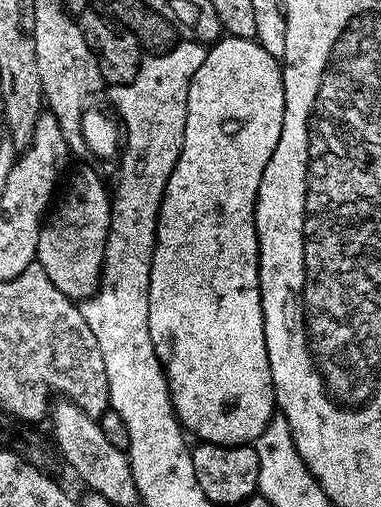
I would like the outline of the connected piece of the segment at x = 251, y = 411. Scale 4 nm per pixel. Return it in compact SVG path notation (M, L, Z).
M224 35L208 47L205 62L201 62L197 74L193 74L189 82L185 142L181 146L177 166L173 166L173 174L169 174L169 182L165 186L165 194L159 207L155 227L155 249L149 274L149 334L153 338L159 362L165 369L167 389L171 391L171 404L175 407L175 416L184 429L192 437L195 435L196 441L204 444L254 445L261 430L265 430L265 426L277 412L273 374L269 370L269 354L265 350L263 303L259 297L259 235L255 229L255 199L261 186L261 174L265 174L265 166L269 166L273 150L277 150L284 118L283 69L277 57L262 48L258 40L246 40L236 36Z

